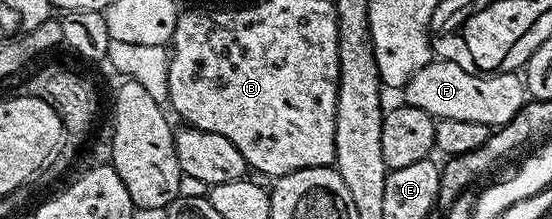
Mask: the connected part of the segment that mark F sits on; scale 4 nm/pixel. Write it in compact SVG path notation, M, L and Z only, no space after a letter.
M440 60L428 62L419 68L419 72L415 72L403 87L404 94L404 105L419 108L435 120L471 120L475 124L487 124L491 128L510 122L527 101L527 91L520 73L482 76L463 72L459 64Z

